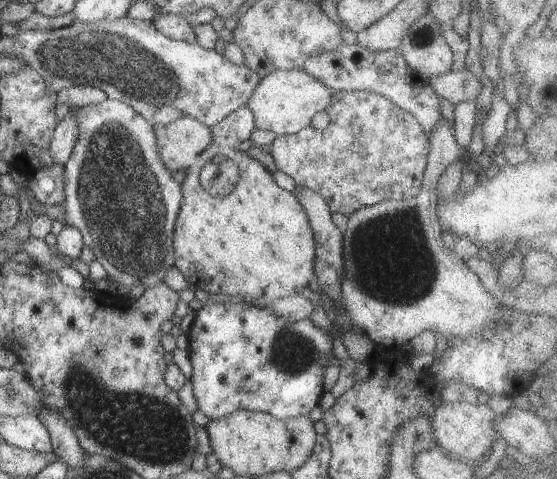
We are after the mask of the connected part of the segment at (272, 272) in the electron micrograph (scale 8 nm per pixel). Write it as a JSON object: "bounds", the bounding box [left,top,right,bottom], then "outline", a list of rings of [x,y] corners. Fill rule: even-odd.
{"bounds":[173,144,315,304],"outline":[[[213,144],[207,146],[197,158],[187,166],[185,180],[181,182],[183,202],[179,206],[175,228],[173,228],[173,267],[177,268],[187,284],[195,286],[201,294],[222,294],[241,296],[245,301],[264,298],[267,304],[280,297],[287,297],[307,286],[311,280],[315,262],[315,238],[309,226],[309,218],[297,198],[282,190],[273,182],[269,173],[257,160],[252,160],[236,148],[217,150],[232,159],[239,169],[239,180],[231,194],[227,196],[209,195],[197,182],[199,168],[214,158]]]}

